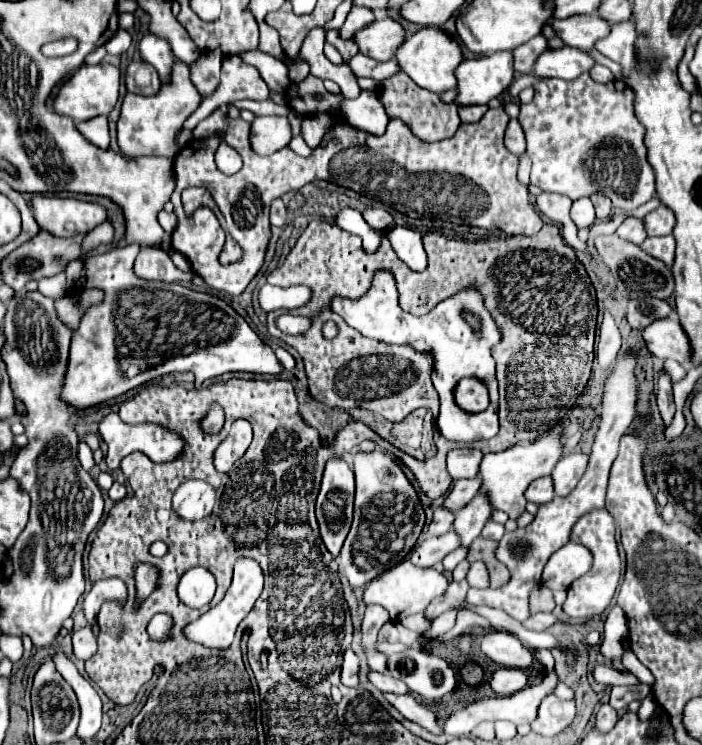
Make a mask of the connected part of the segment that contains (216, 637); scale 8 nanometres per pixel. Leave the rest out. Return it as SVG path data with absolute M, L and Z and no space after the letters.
M239 558L235 562L233 582L231 582L225 598L215 608L211 608L205 616L195 620L195 624L189 622L183 628L185 638L191 640L191 642L197 642L197 644L203 644L203 646L208 648L227 648L233 642L233 636L235 636L235 630L237 630L239 622L249 614L249 610L253 608L255 600L261 596L261 592L263 592L261 588L263 588L261 566L253 558Z

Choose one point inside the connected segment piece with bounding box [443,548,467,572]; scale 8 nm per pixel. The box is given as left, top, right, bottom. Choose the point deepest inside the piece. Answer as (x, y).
(456, 556)

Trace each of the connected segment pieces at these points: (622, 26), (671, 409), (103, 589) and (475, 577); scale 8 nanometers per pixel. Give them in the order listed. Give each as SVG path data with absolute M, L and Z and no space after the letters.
M631 20L617 22L611 26L611 32L605 38L595 42L595 48L603 56L621 64L625 70L631 70L633 66L637 66L635 50L633 50L635 38L637 38L637 32L635 32L635 24Z
M661 370L659 378L657 378L657 406L659 412L665 420L665 424L669 426L673 414L675 414L675 402L673 402L673 388L671 388L671 376Z
M105 578L97 580L83 602L83 614L87 626L93 628L97 624L97 614L105 602L117 602L123 606L127 602L127 586L121 578Z
M473 562L467 573L466 580L471 588L487 588L490 585L489 573L485 562Z

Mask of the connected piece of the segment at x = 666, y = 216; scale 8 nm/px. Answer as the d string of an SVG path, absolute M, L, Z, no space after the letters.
M659 206L643 218L643 224L647 236L667 236L675 226L675 216L671 214L671 210L665 210L665 206Z

